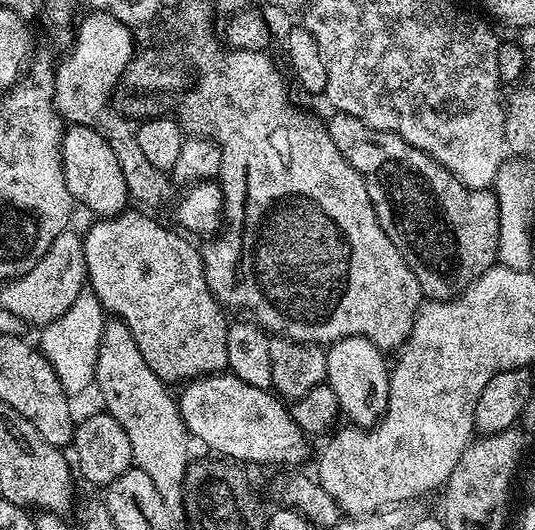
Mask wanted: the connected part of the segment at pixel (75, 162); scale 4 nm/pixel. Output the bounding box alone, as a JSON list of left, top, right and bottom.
[60,125,130,218]

